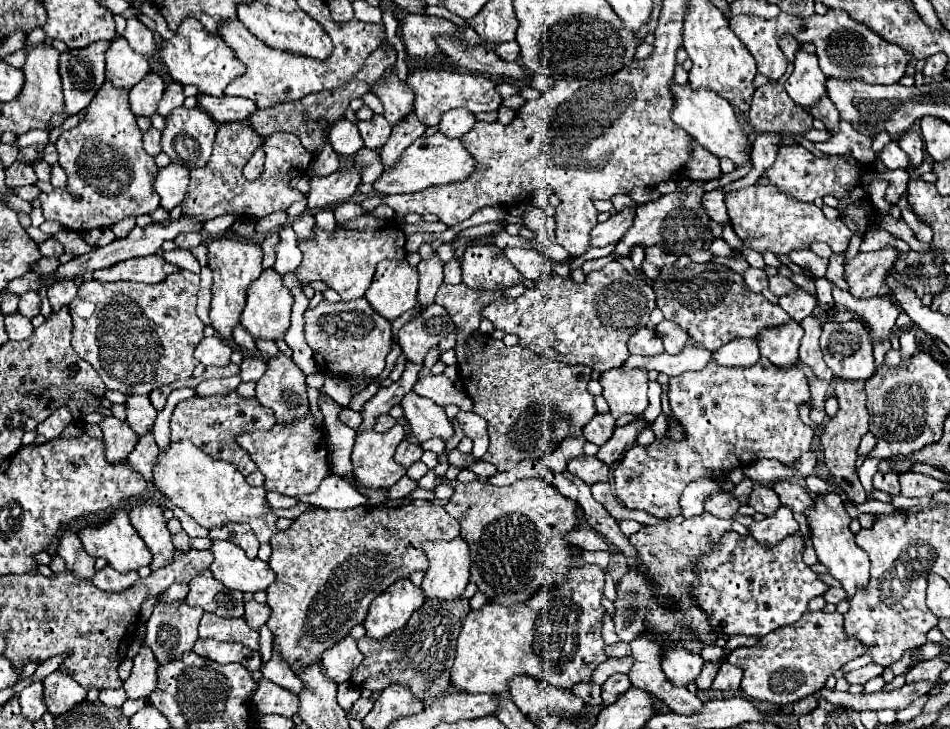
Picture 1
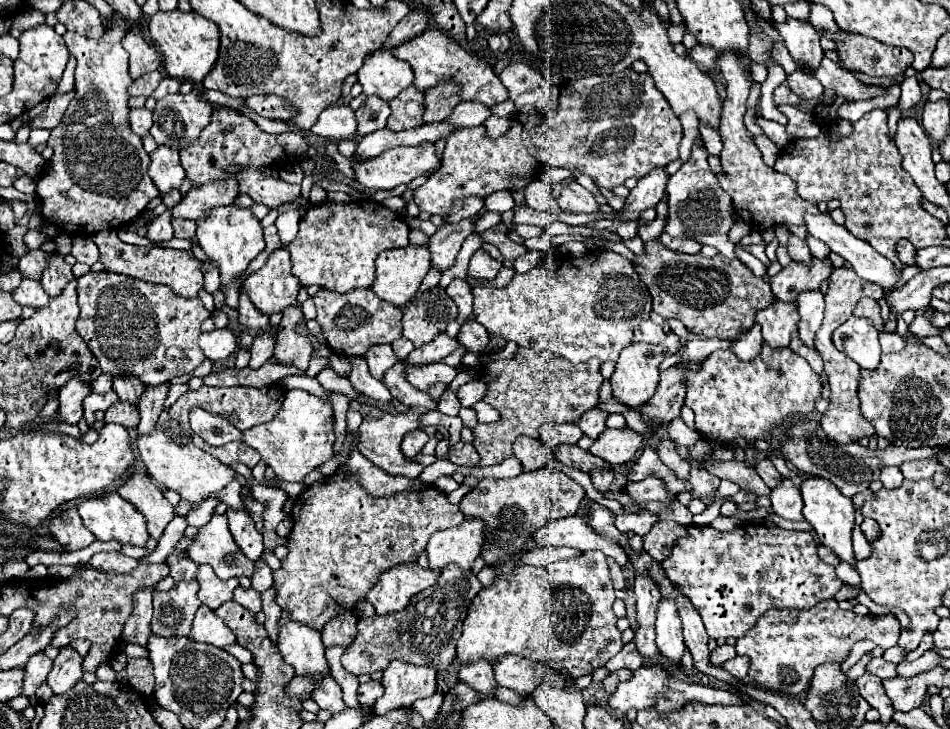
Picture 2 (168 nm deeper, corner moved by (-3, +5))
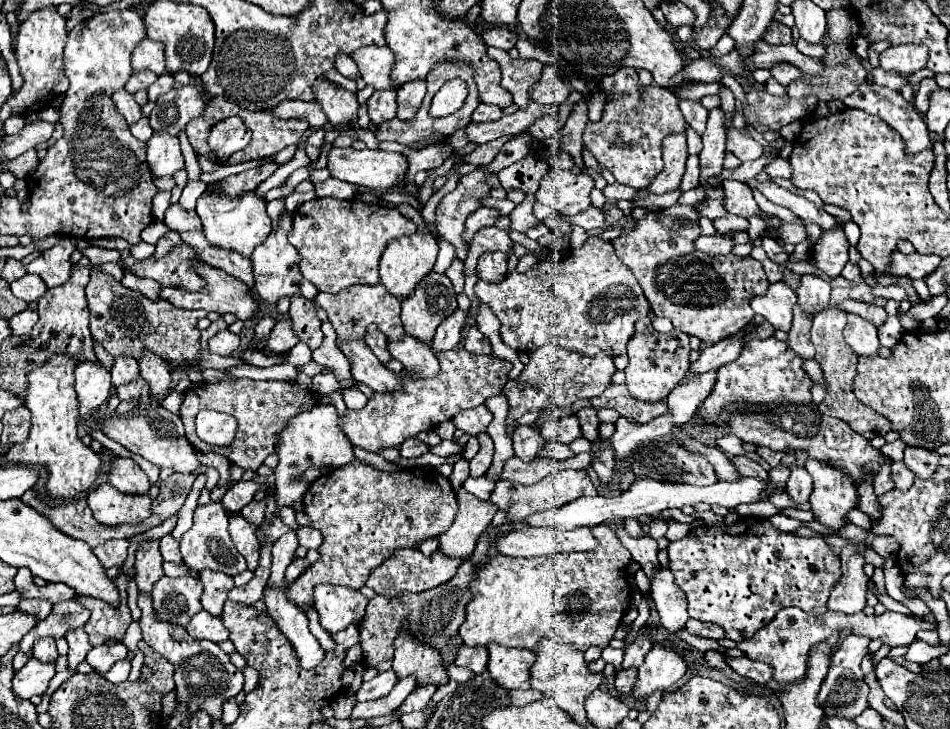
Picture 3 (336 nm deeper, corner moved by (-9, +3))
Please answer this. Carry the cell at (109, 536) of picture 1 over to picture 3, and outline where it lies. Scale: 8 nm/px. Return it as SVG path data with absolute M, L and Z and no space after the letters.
M101 484L87 498L93 518L105 526L141 524L151 516L151 498L135 494L119 494L111 484Z

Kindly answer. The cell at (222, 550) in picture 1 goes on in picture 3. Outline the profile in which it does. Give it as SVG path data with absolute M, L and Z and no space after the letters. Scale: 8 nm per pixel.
M209 502L209 506L197 506L195 510L195 518L193 518L193 526L191 530L187 530L181 538L181 556L185 560L185 564L197 572L209 568L215 572L223 572L229 576L237 576L241 572L247 570L247 562L245 558L235 550L229 530L227 530L227 512L221 506L221 502Z

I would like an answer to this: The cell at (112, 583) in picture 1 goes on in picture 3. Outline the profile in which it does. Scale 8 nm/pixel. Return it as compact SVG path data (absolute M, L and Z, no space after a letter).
M111 540L111 542L105 542L103 546L93 548L93 552L97 554L103 568L113 568L113 566L123 568L127 560L127 546L129 546L129 540Z

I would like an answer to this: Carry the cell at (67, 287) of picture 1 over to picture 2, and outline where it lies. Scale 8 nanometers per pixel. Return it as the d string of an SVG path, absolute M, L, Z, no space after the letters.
M53 254L47 260L49 260L47 268L43 270L39 282L45 288L45 292L55 298L55 296L61 294L61 290L65 288L65 284L69 280L73 280L73 272L71 272L71 266L63 260L61 254Z

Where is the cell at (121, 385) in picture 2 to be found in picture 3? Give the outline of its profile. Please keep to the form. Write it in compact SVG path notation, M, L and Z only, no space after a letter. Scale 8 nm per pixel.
M115 358L115 364L111 368L113 386L117 388L135 378L139 378L139 362L135 358Z

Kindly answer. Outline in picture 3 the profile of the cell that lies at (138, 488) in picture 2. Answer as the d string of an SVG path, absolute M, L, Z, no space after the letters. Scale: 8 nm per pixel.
M115 458L109 474L109 484L123 494L147 494L149 478L131 458Z

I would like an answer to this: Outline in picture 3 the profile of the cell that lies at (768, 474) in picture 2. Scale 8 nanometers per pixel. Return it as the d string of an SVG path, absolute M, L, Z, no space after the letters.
M733 456L731 460L735 460L735 466L743 476L751 476L751 478L759 478L759 480L769 478L767 470L763 466L759 466L757 462L753 462L751 458L747 458L747 456Z

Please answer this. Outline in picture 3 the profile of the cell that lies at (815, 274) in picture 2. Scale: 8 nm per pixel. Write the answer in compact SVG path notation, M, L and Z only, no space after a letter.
M843 230L823 232L821 240L811 250L811 262L815 264L817 270L835 278L841 274L843 266L849 260L847 248L849 248L849 242L847 242Z

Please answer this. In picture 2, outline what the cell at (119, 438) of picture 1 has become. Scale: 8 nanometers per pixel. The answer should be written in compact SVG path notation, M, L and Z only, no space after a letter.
M119 400L107 410L105 422L115 422L125 426L127 430L135 430L139 424L139 408L135 404L125 404L123 400Z

